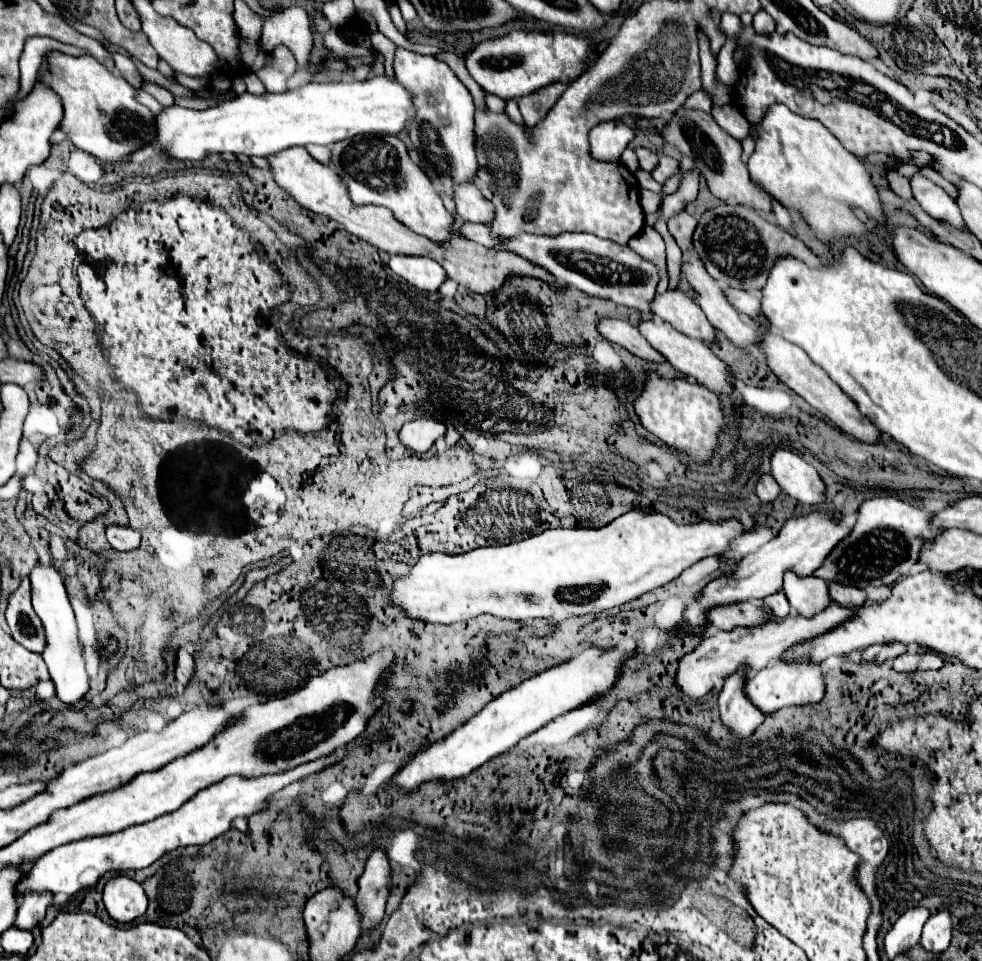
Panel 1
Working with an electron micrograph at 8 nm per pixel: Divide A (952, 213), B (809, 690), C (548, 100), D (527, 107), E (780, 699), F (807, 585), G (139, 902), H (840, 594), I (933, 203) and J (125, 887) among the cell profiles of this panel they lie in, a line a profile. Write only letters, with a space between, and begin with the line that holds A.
A I
B E
C D
F
G J
H

